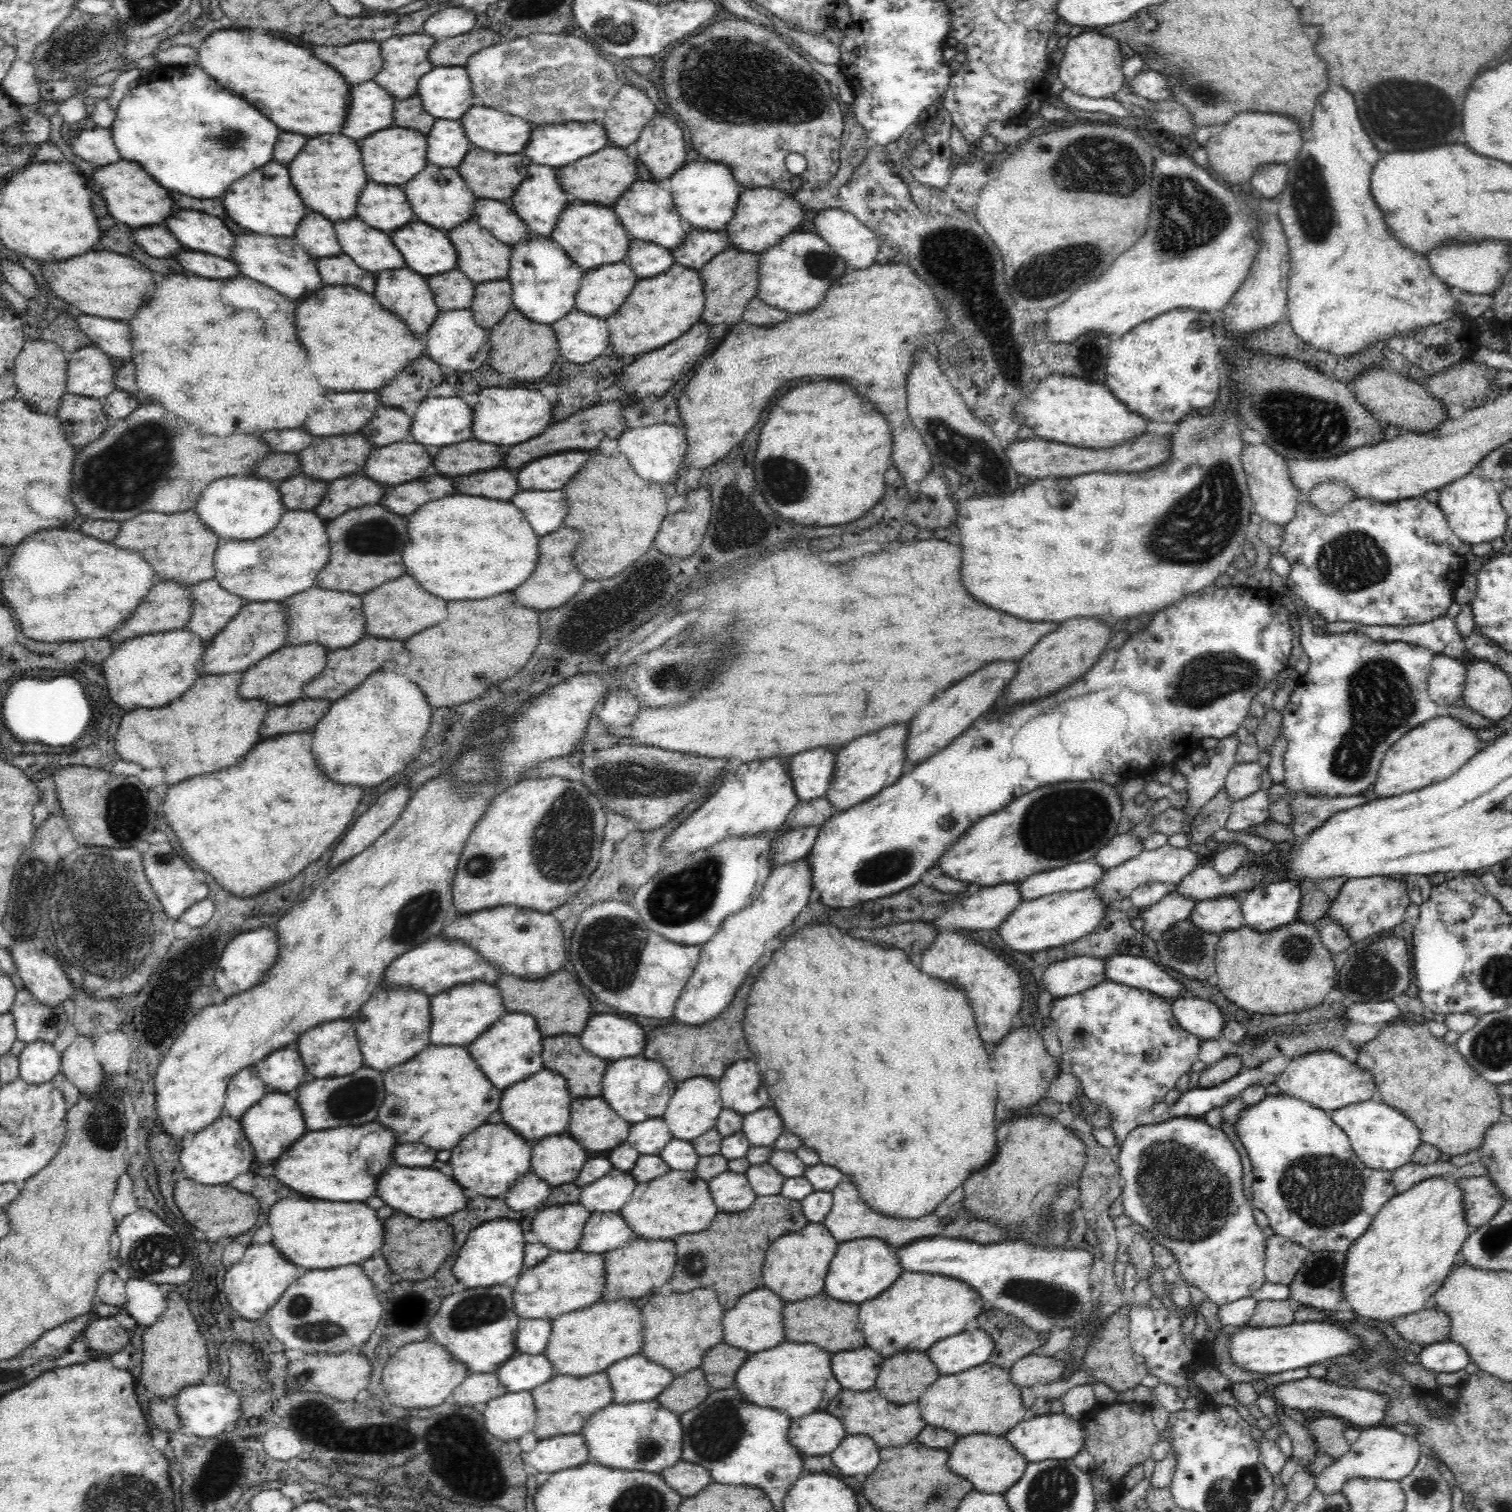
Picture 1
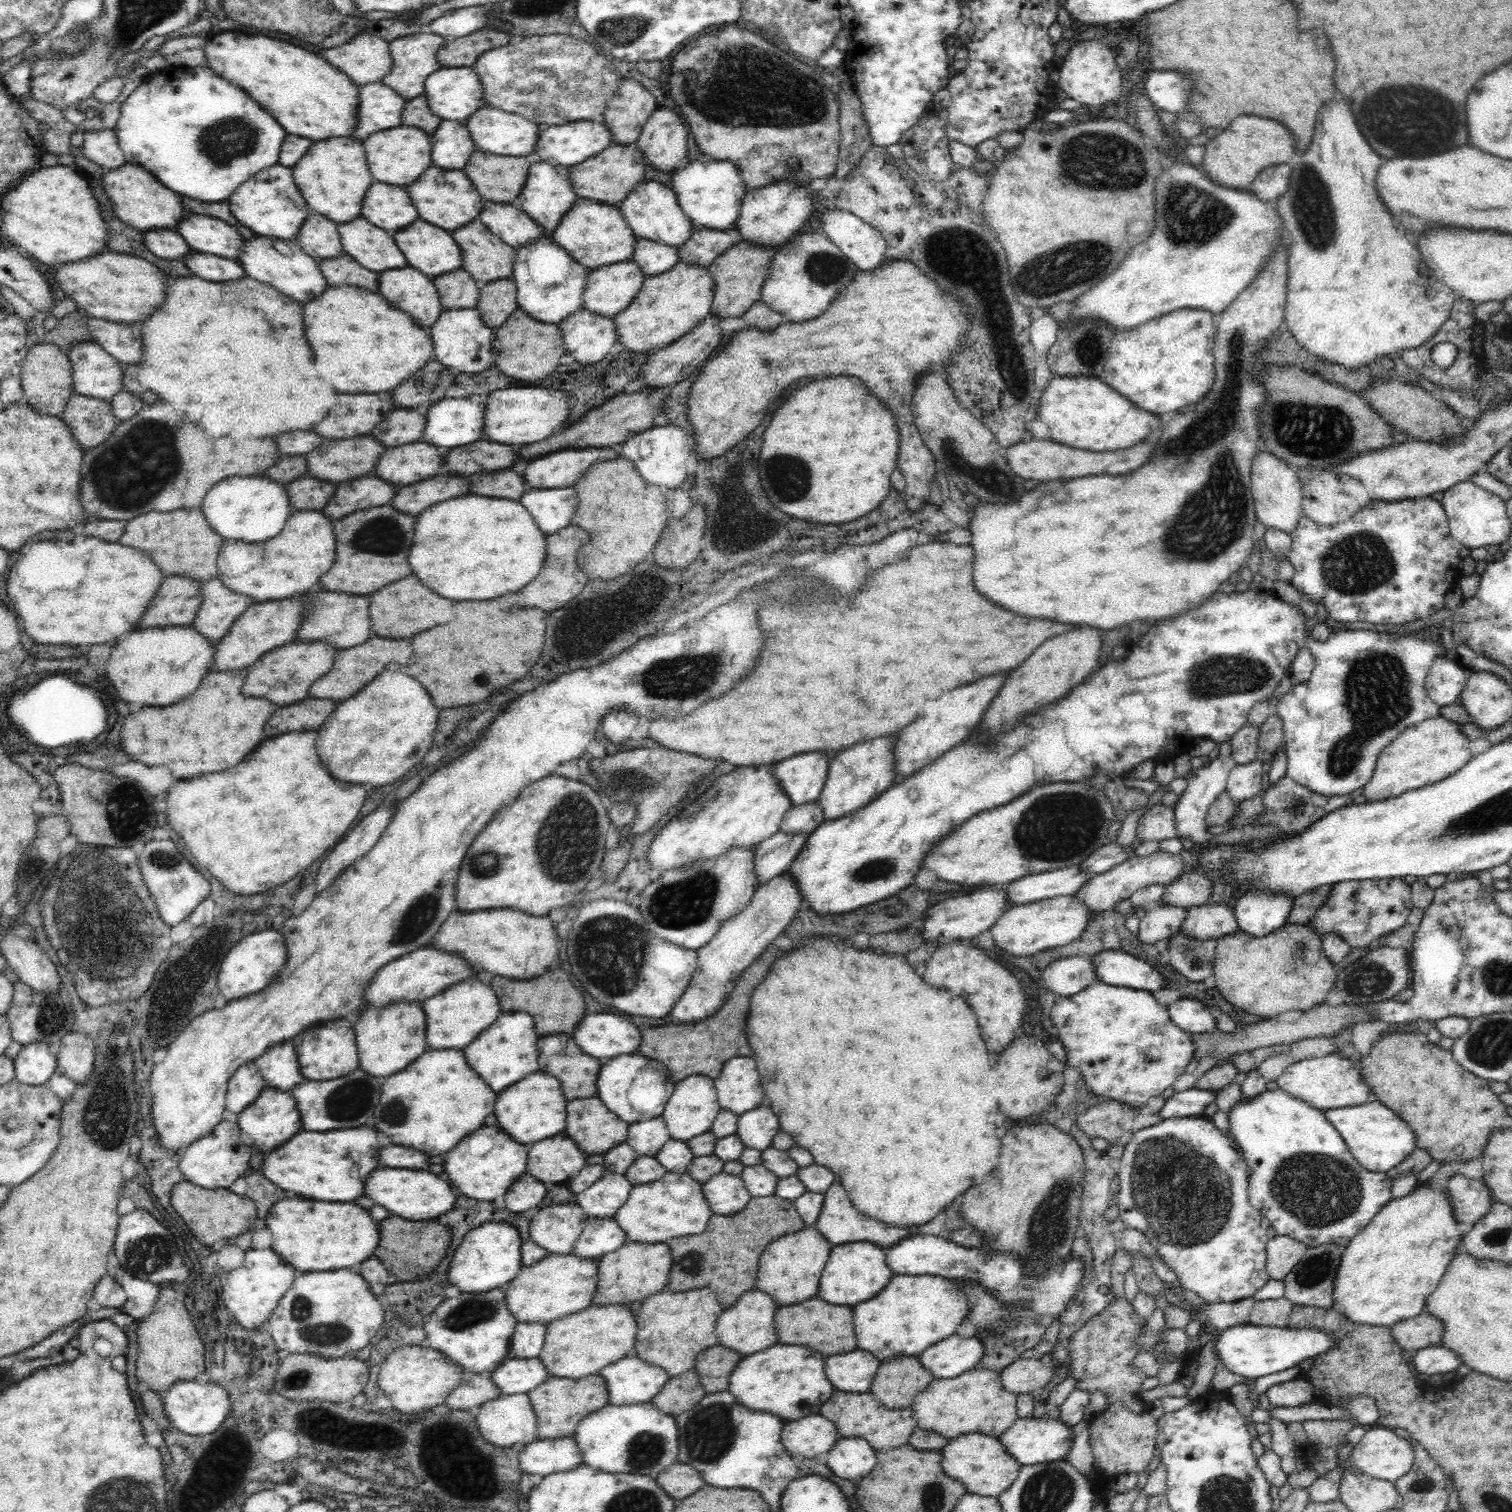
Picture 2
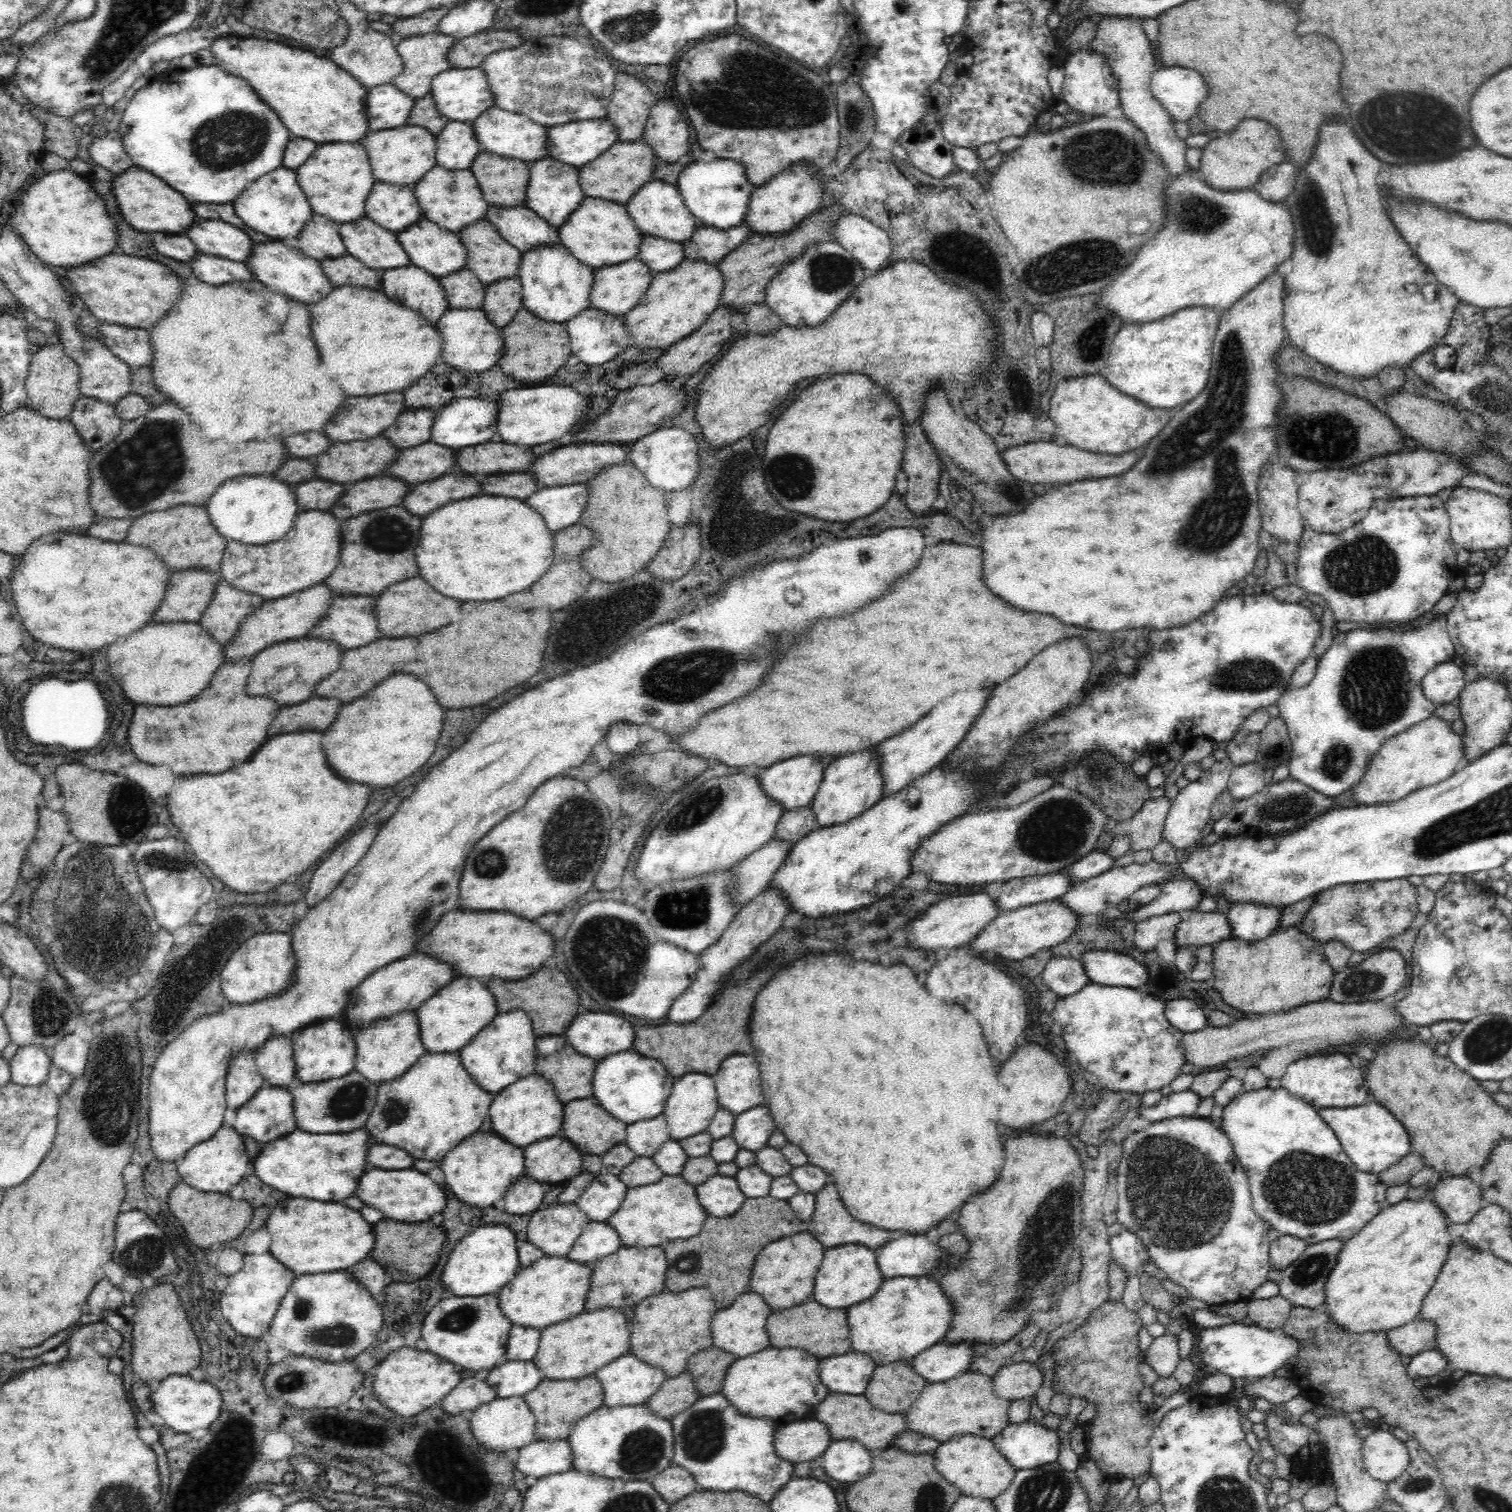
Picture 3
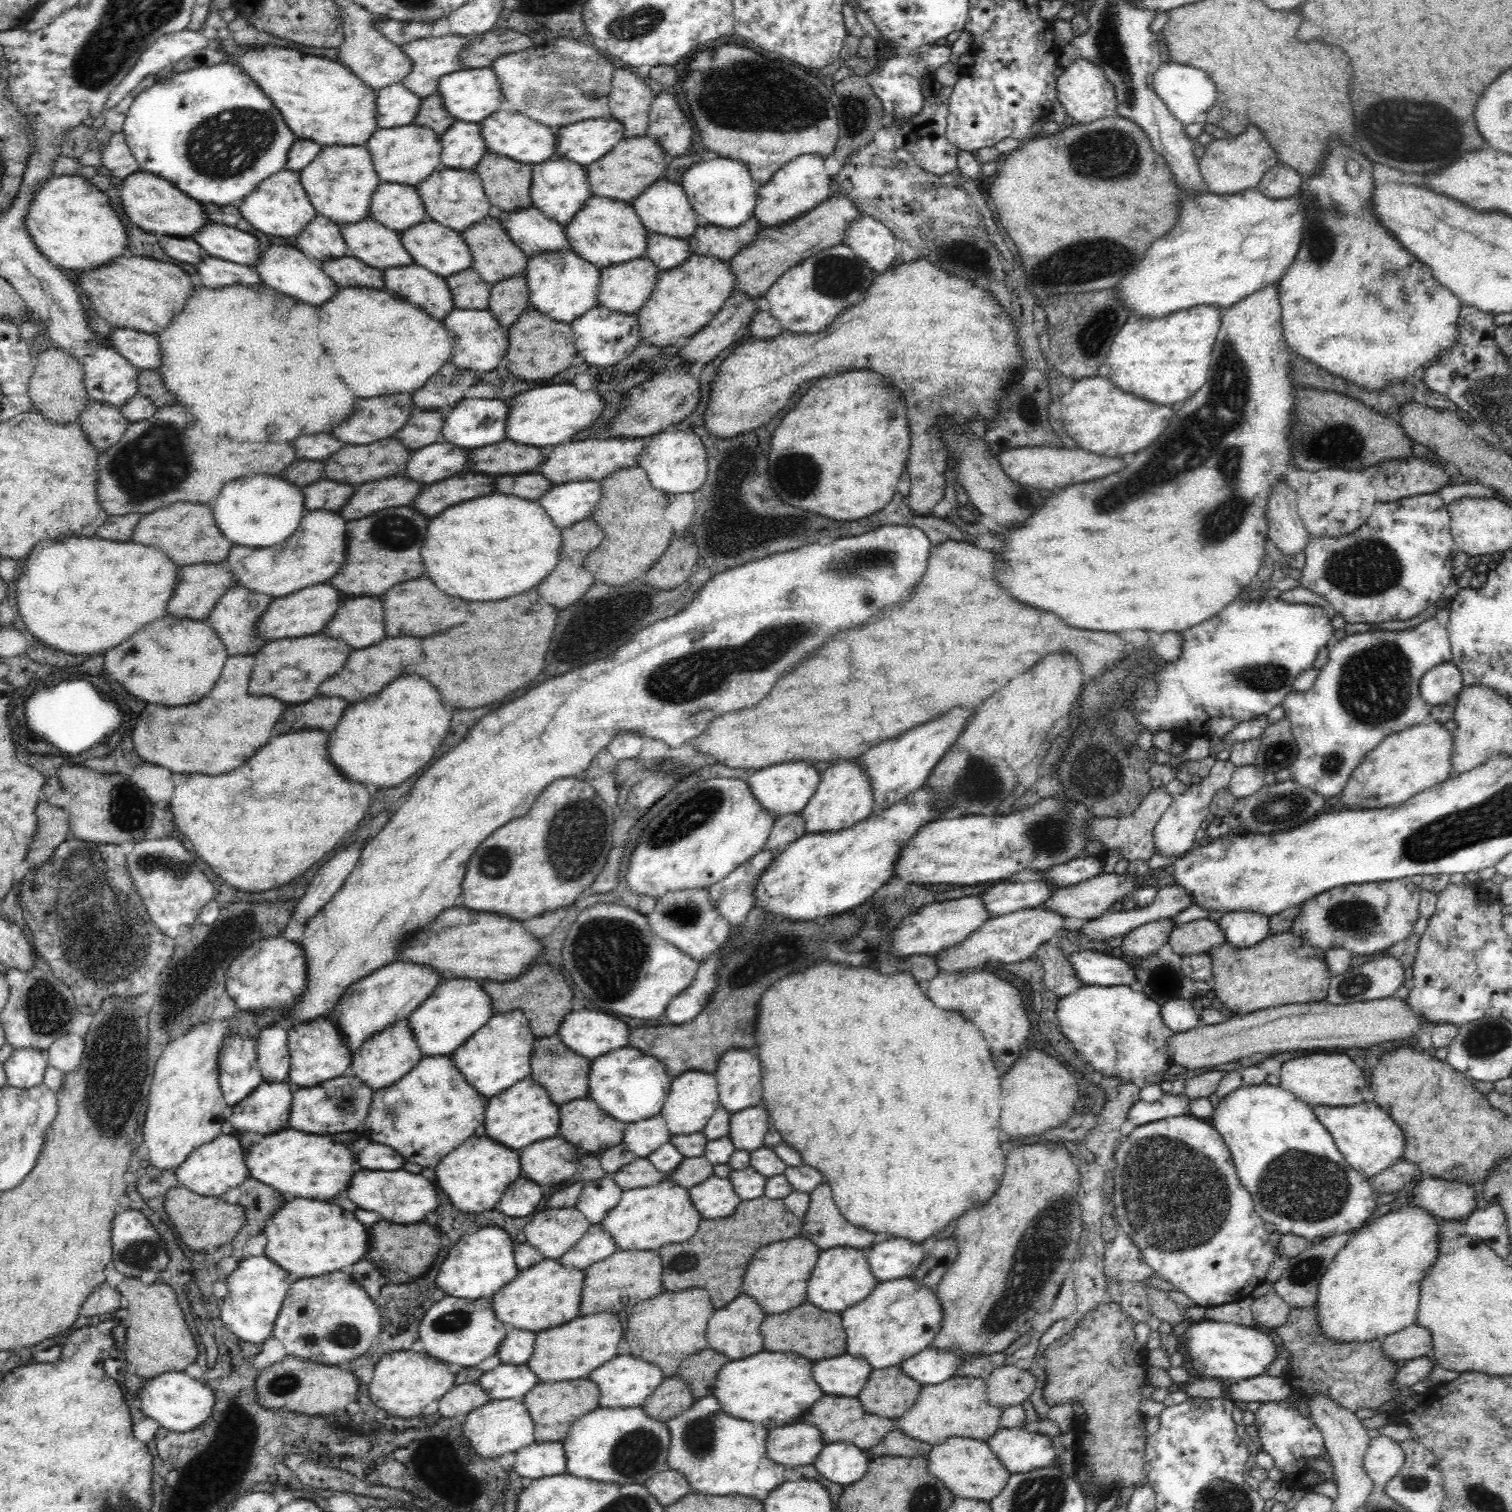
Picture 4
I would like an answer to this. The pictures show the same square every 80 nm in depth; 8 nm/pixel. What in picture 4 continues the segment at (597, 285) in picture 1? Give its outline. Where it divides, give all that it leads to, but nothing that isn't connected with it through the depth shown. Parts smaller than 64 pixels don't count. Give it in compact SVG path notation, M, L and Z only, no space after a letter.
M647 255L603 268L597 290L597 304L608 306L609 310L624 314L638 314L656 288L661 272L662 270L653 264Z

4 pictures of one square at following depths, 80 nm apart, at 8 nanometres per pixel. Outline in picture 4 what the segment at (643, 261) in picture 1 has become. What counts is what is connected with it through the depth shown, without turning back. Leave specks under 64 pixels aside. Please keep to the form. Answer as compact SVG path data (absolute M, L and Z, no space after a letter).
M649 232L647 235L646 255L662 271L676 268L692 254L690 245L684 238L654 232Z

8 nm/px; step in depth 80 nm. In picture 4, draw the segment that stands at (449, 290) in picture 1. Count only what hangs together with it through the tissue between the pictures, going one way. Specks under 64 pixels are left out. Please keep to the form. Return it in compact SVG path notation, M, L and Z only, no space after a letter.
M463 270L448 278L448 286L456 309L488 310L491 295L489 285L476 270Z

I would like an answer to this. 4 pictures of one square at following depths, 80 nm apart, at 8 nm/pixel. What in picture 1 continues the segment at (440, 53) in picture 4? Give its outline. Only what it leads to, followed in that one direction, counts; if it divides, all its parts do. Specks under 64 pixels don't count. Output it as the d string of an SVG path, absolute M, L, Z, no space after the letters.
M425 33L396 36L382 42L380 51L384 59L384 70L380 70L373 79L396 101L404 101L417 96L420 78L435 68L428 59L428 54L430 54L430 48L436 46L436 42L438 39Z

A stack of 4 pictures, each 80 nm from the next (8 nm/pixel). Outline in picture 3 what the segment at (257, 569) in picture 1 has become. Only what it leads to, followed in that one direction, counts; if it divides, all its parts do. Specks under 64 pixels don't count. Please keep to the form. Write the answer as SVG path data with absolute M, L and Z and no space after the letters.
M303 511L286 536L262 546L230 541L224 551L219 573L234 588L257 594L266 601L278 599L314 584L324 582L340 564L340 527L342 521L328 511Z

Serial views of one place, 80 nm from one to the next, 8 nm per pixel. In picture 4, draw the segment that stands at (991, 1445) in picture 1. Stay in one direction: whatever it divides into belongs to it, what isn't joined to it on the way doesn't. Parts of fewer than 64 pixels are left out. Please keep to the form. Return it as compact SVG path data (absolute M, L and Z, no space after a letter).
M947 1438L943 1443L934 1445L926 1457L928 1473L938 1482L942 1482L954 1498L975 1499L988 1503L1006 1487L1010 1476L986 1442L971 1438Z

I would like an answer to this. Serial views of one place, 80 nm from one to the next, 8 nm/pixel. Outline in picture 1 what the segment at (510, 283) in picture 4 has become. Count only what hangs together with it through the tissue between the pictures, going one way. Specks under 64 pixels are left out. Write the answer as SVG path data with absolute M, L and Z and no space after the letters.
M509 279L477 283L471 304L474 322L480 328L492 329L505 314L515 310Z

